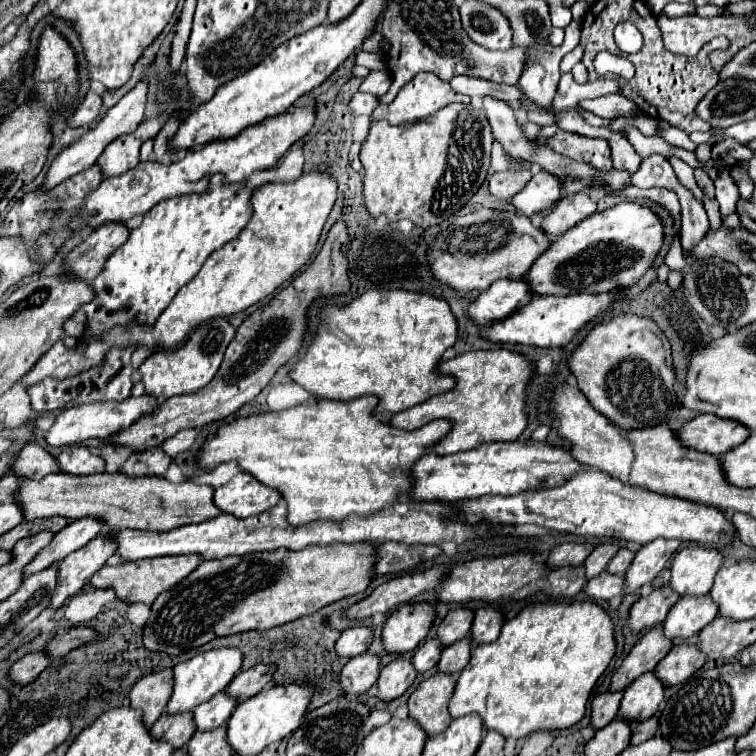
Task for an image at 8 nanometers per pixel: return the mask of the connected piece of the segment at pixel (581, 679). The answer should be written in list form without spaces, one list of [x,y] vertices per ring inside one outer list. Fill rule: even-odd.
[[[547,600],[547,602],[533,602],[529,606],[525,606],[517,616],[513,616],[511,620],[507,620],[503,624],[503,630],[499,634],[499,638],[495,642],[489,642],[489,644],[481,644],[481,646],[475,646],[473,652],[471,652],[471,660],[469,664],[463,668],[463,672],[459,674],[459,680],[457,680],[457,688],[451,696],[451,702],[449,702],[449,714],[453,718],[461,718],[465,714],[479,714],[483,718],[483,724],[485,724],[485,732],[487,730],[497,730],[499,734],[503,734],[505,738],[521,738],[521,736],[529,736],[531,732],[535,730],[565,730],[565,728],[571,728],[573,724],[577,724],[583,716],[585,716],[585,706],[587,706],[587,700],[589,700],[589,694],[597,682],[597,678],[605,672],[605,668],[609,666],[611,658],[615,656],[615,624],[611,620],[611,616],[595,602],[591,600],[575,600],[575,602],[555,602],[555,600]]]

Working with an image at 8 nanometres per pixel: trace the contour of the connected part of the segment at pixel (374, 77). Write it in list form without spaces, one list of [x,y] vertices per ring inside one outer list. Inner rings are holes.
[[[371,72],[371,74],[363,80],[363,84],[361,84],[359,90],[381,98],[381,96],[389,90],[389,84],[391,84],[391,74],[389,74],[389,72]]]

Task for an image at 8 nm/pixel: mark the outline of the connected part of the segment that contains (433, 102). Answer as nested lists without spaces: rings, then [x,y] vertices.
[[[421,72],[407,86],[403,86],[391,104],[379,104],[371,120],[387,120],[389,124],[417,122],[433,116],[451,102],[461,102],[461,98],[465,104],[469,102],[467,96],[457,94],[447,82],[435,78],[435,74]]]

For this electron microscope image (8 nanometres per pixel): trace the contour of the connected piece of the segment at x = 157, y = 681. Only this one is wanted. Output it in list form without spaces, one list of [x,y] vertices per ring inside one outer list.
[[[167,668],[141,678],[133,686],[129,694],[129,706],[143,710],[143,722],[147,728],[151,728],[163,714],[165,702],[169,702],[169,694],[173,690],[171,684],[173,684],[173,674],[169,674]]]

